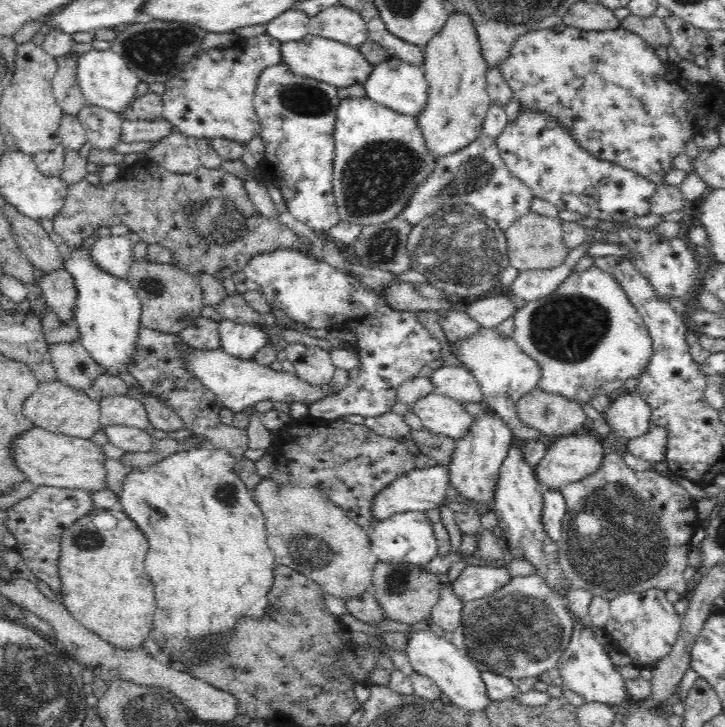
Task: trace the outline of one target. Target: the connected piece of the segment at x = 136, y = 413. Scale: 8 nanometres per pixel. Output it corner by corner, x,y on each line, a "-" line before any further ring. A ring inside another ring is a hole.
130,394
102,396
100,408
102,408
102,426
128,426
138,430
152,428
142,402
132,398

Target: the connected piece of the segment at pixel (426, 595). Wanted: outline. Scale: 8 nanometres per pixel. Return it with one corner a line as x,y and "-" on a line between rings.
382,562
372,570
372,594
378,598
380,606
384,608
386,618
404,622
408,626
416,626
422,620
428,620
432,616
432,608
440,602
442,582
438,580
438,574
428,570
426,566
410,564
410,562

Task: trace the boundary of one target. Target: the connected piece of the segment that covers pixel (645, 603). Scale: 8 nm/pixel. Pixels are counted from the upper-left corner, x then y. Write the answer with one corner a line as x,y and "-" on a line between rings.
642,588
630,594
622,594
610,602
610,622
606,632
612,636
614,644
622,654
632,658
634,666
654,666
666,658
680,638
682,616
676,612
674,604
666,600
664,590

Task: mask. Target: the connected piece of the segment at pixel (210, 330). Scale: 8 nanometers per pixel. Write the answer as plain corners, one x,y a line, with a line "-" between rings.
202,316
196,318
194,324
184,328
178,336
186,346
192,346
198,350
216,350
222,346
220,322
214,322
210,318
202,318

